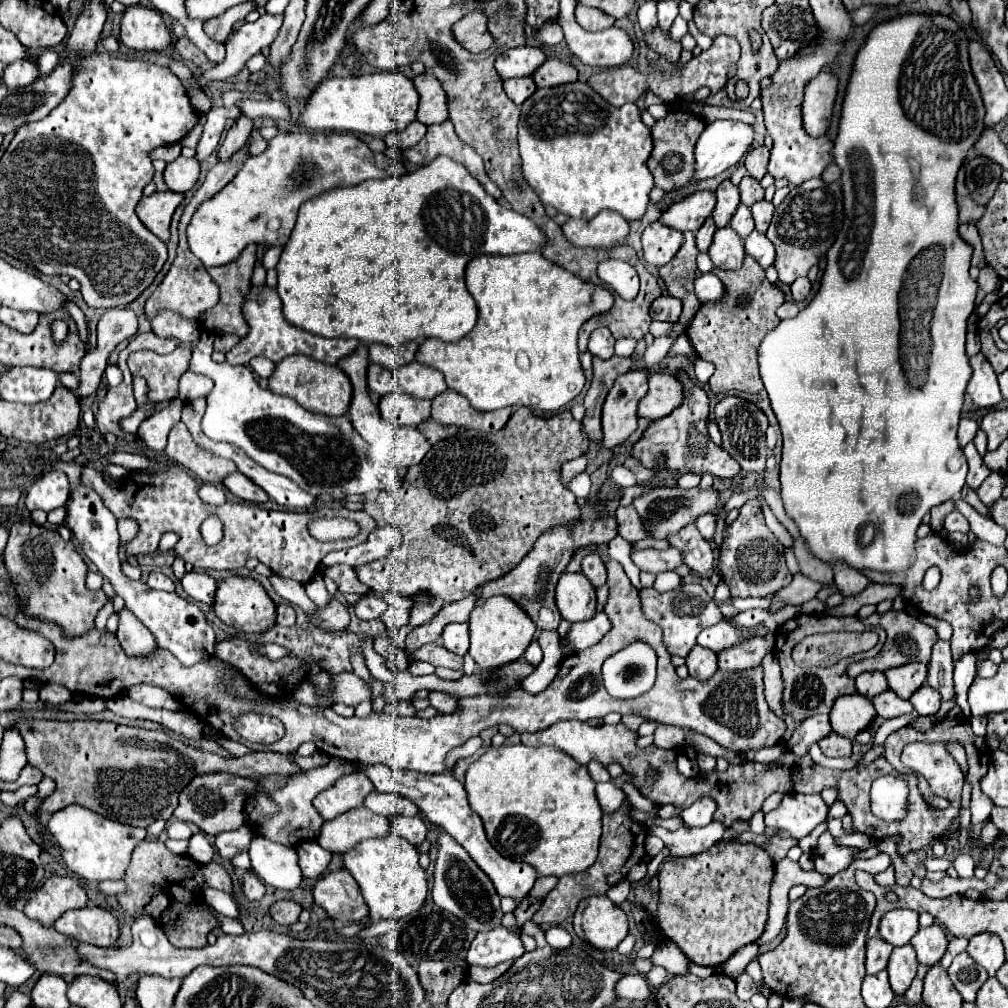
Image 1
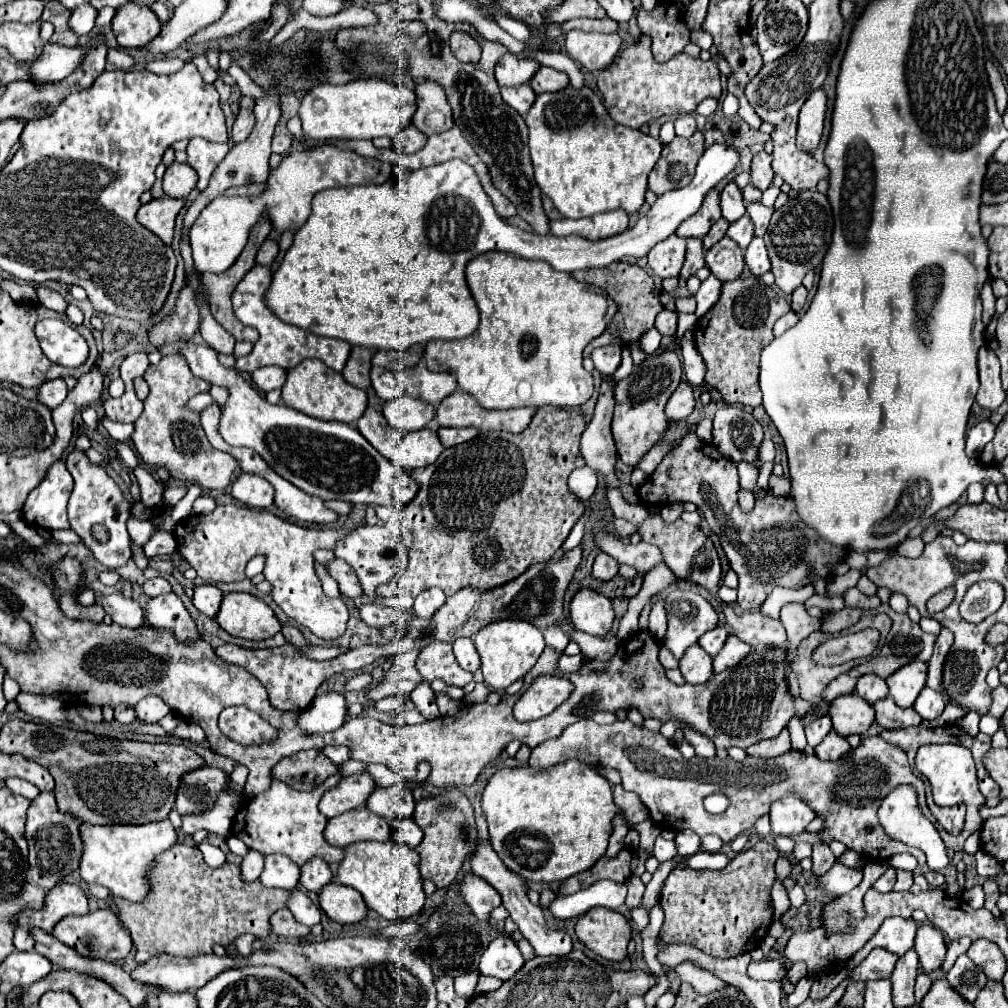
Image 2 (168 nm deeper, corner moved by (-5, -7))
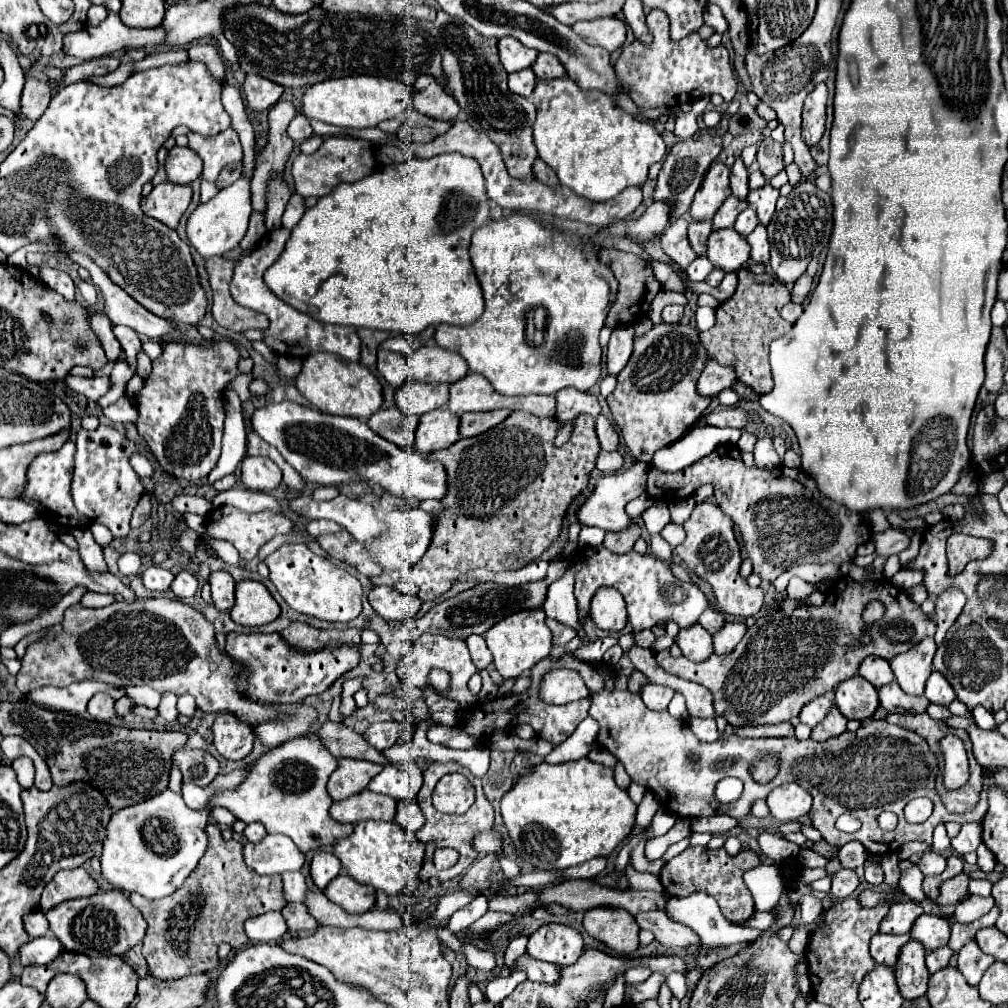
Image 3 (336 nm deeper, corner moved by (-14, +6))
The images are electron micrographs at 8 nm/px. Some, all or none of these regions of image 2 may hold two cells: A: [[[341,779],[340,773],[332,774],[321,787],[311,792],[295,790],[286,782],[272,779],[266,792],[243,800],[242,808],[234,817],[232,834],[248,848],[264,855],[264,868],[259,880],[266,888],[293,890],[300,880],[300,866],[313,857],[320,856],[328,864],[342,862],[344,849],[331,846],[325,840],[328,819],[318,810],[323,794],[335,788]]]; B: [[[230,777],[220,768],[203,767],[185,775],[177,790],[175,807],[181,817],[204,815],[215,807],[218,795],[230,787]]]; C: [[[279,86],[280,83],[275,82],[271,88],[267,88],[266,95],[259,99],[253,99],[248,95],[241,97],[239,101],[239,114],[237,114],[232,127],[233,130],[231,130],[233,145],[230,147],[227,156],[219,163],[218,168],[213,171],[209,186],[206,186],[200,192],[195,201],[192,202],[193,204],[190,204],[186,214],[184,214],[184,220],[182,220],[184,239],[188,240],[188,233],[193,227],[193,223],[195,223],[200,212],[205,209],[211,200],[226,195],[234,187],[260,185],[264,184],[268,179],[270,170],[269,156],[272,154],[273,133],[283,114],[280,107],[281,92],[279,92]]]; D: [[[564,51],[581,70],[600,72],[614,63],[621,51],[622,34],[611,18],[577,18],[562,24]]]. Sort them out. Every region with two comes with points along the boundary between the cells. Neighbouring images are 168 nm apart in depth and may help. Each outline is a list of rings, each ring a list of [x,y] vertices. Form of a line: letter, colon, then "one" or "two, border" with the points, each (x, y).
A: two, border (264, 855), (281, 853), (287, 855), (299, 866)
B: one
C: two, border (255, 99), (252, 108), (255, 116), (253, 127), (242, 142), (233, 145)
D: two, border (618, 32), (585, 32), (573, 28), (564, 33)

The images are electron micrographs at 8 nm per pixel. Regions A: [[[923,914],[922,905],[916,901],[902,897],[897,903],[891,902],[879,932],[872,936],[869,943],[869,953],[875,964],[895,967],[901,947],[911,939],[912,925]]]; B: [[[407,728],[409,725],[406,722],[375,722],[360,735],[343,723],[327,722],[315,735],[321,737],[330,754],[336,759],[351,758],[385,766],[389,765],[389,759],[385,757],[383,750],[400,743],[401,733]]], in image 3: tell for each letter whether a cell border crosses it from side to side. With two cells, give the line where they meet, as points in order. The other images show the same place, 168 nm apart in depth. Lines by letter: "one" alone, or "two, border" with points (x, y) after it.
A: two, border (879, 932), (894, 933), (909, 934)
B: two, border (363, 734), (371, 744), (382, 750)

